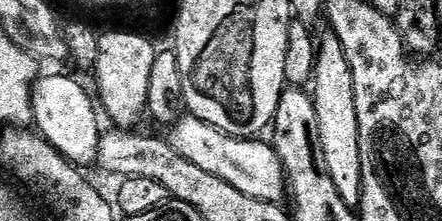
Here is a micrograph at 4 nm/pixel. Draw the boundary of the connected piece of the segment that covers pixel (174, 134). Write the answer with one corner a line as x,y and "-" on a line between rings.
183,116
169,127
168,141
180,156
192,160
200,168
204,168
213,175
218,175
228,184
246,196
252,196
265,202
283,201
288,190
286,169
282,166
280,156
275,152
269,141
247,140
234,138
231,134
220,132
209,126
204,120
193,116

